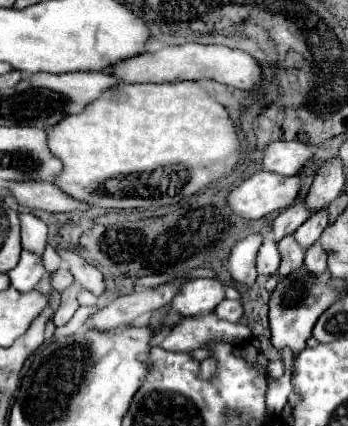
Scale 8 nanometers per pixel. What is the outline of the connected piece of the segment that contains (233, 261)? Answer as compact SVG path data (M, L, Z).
M254 234L254 236L248 236L246 240L240 240L234 248L232 248L232 254L230 254L230 260L228 260L228 270L232 274L232 278L240 284L246 284L246 286L252 286L258 272L256 272L256 252L262 244L262 236L260 234Z

